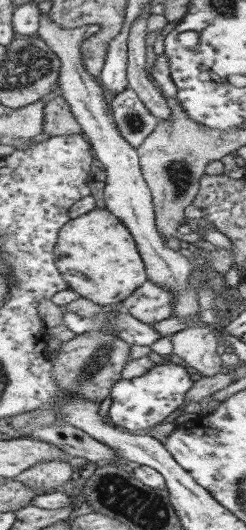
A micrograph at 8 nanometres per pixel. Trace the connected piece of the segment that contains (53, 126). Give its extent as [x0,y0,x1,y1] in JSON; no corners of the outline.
[43,96,83,136]

